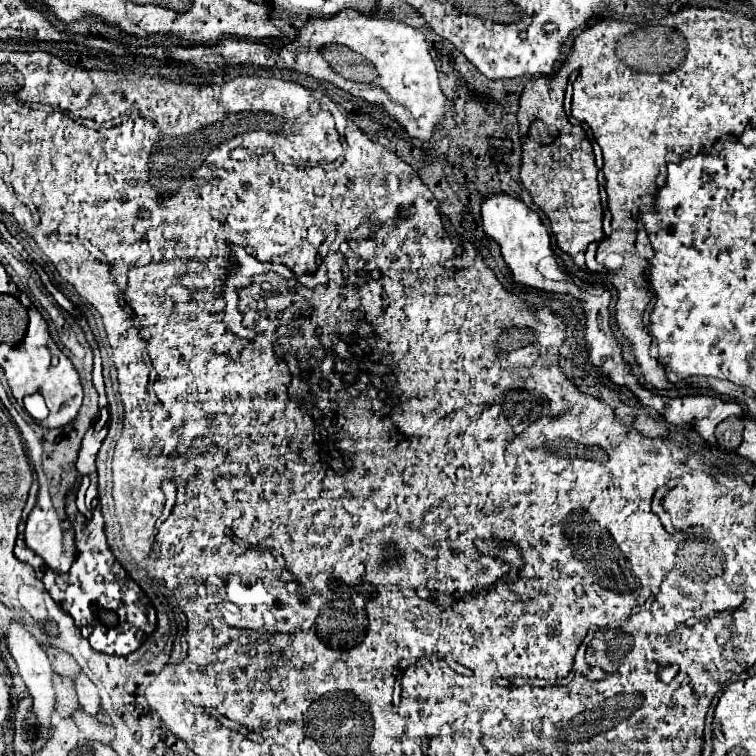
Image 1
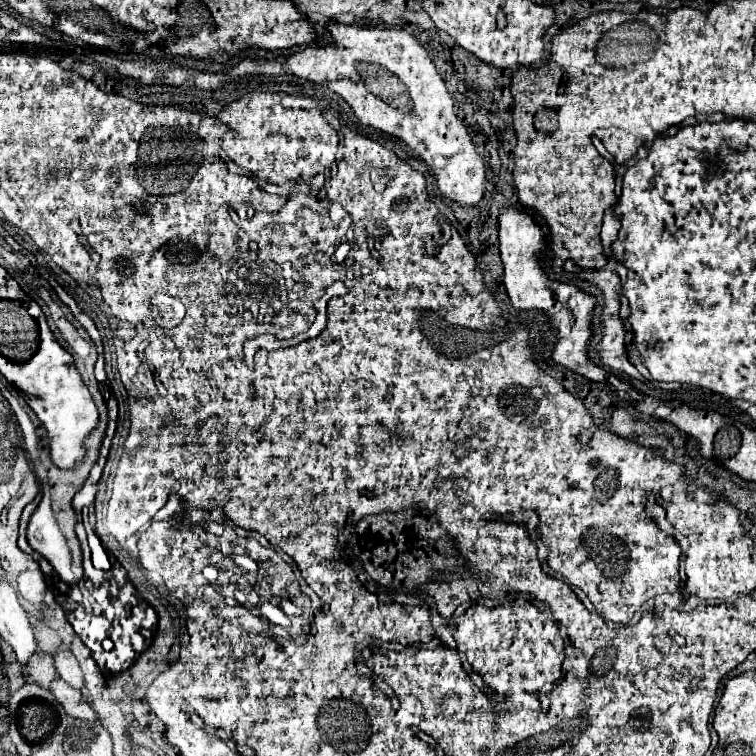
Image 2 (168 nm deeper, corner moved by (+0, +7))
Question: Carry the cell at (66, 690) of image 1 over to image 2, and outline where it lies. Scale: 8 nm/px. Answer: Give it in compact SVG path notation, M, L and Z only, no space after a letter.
M36 652L36 654L34 654L34 660L30 660L30 672L28 672L28 676L30 676L38 686L42 686L44 690L50 690L52 680L58 678L58 670L56 670L56 666L54 666L54 658L48 656L48 654Z

